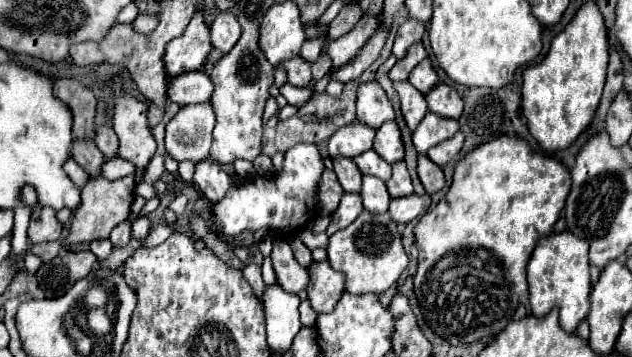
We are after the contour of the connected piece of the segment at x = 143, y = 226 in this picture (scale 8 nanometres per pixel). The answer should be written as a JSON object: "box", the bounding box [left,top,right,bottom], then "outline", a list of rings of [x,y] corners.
{"box":[134,215,152,237],"outline":[[[148,215],[138,217],[134,221],[134,237],[144,237],[146,233],[150,233],[150,227],[152,227],[152,223],[150,223],[150,217]]]}

